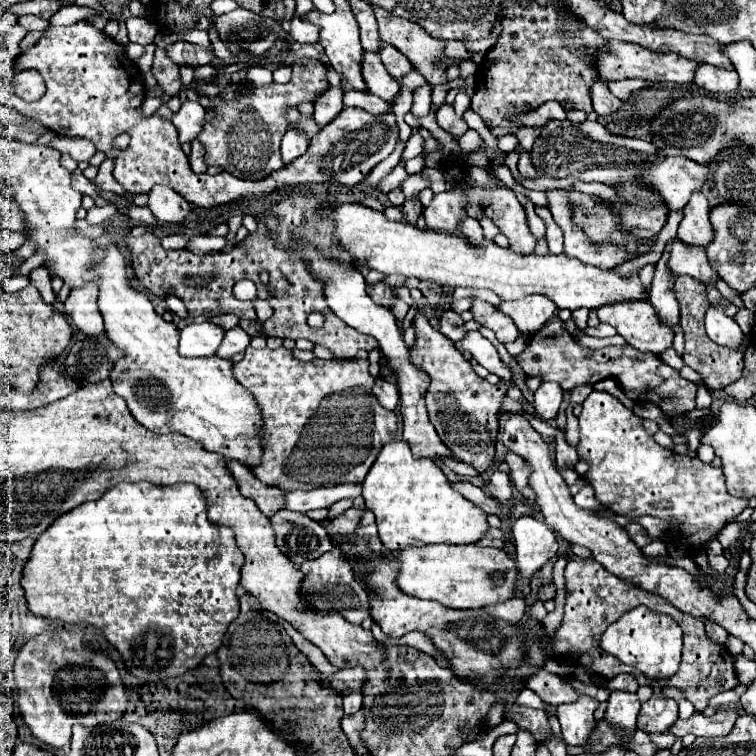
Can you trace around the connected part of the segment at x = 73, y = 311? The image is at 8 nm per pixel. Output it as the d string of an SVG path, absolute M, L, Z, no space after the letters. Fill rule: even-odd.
M88 284L80 290L72 290L64 302L64 310L76 328L86 336L104 334L104 322L96 306L96 286Z

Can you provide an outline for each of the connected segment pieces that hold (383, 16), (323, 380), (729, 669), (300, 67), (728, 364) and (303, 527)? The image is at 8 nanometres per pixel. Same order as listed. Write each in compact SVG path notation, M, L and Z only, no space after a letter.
M380 6L372 8L378 20L380 38L384 42L398 48L412 62L412 66L424 74L424 78L428 78L430 84L448 82L446 70L436 70L436 66L432 66L432 58L436 58L436 54L444 54L444 40L432 38L422 26L412 20L394 16Z
M246 348L240 362L232 362L234 378L256 398L262 412L262 460L258 466L248 466L248 470L264 484L276 486L280 490L314 490L320 486L336 486L344 482L360 484L364 482L380 446L394 440L398 418L392 410L380 406L372 394L376 378L368 372L368 360L320 360L300 362L286 348Z
M672 610L670 616L676 618L676 622L684 630L684 656L680 662L680 670L672 678L668 678L664 684L678 688L694 704L694 708L698 712L702 712L708 706L708 700L712 696L716 696L718 692L724 692L724 690L732 690L738 684L738 678L734 674L734 664L732 664L734 658L726 646L714 644L712 640L706 638L706 634L704 634L706 618L696 618L686 612L680 612L680 610L676 610L676 612Z
M302 58L292 64L292 78L286 84L272 82L270 86L252 90L252 96L232 102L222 102L216 98L212 104L206 96L200 98L206 108L214 108L214 114L206 114L206 126L198 140L206 148L206 164L220 166L228 174L242 180L262 180L272 172L284 168L280 158L280 140L286 132L284 110L288 106L298 106L302 100L314 102L314 96L328 86L326 82L326 66L322 62Z
M678 276L674 282L674 294L676 300L680 304L680 326L686 338L686 348L684 348L684 364L690 366L692 370L696 370L702 376L702 382L710 388L710 390L720 390L724 386L728 386L730 382L734 382L736 378L740 378L740 370L744 368L742 364L742 356L744 350L748 348L748 338L744 338L744 342L738 348L724 348L718 346L716 342L712 342L704 330L704 314L708 310L708 298L706 298L706 288L700 280L692 278L692 276Z
M278 510L270 516L270 524L276 534L276 546L292 564L300 566L302 562L318 558L334 548L326 530L306 514Z

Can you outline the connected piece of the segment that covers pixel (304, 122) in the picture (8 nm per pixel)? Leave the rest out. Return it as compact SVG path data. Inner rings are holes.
M304 116L304 118L300 118L300 122L296 122L296 128L298 128L300 132L304 132L308 140L312 140L312 138L320 132L320 126L314 122L312 116Z

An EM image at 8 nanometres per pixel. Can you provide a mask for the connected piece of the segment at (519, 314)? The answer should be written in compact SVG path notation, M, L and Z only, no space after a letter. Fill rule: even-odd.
M532 294L522 300L502 302L498 306L498 310L502 310L506 316L510 316L522 334L530 336L536 330L540 330L540 326L544 326L544 322L554 314L556 304L550 298Z

